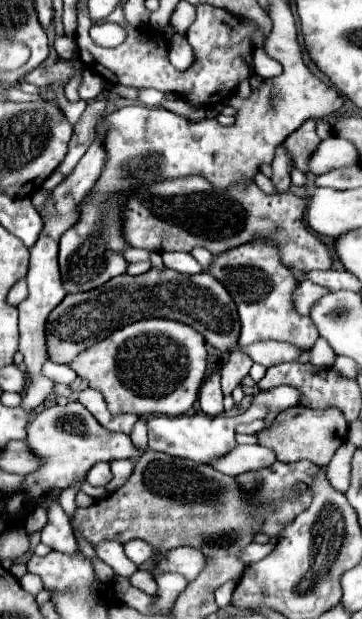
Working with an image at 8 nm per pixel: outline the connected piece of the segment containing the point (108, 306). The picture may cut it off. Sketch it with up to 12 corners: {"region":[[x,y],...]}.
{"region":[[150,268],[66,296],[46,322],[70,364],[114,330],[168,318],[218,350],[240,334],[214,276]]}

